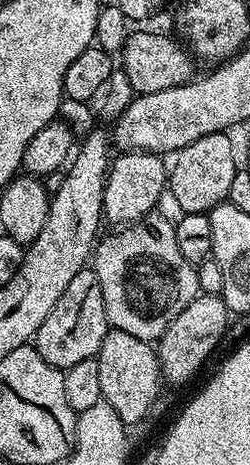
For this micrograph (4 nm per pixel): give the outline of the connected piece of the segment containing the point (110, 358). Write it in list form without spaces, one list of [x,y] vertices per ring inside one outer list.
[[[109,329],[107,336],[102,340],[102,348],[97,352],[98,369],[102,375],[102,400],[118,412],[125,426],[135,427],[135,422],[140,422],[152,410],[156,397],[162,387],[162,375],[160,373],[160,355],[154,349],[153,343],[138,340],[138,336],[130,336],[130,332]]]

